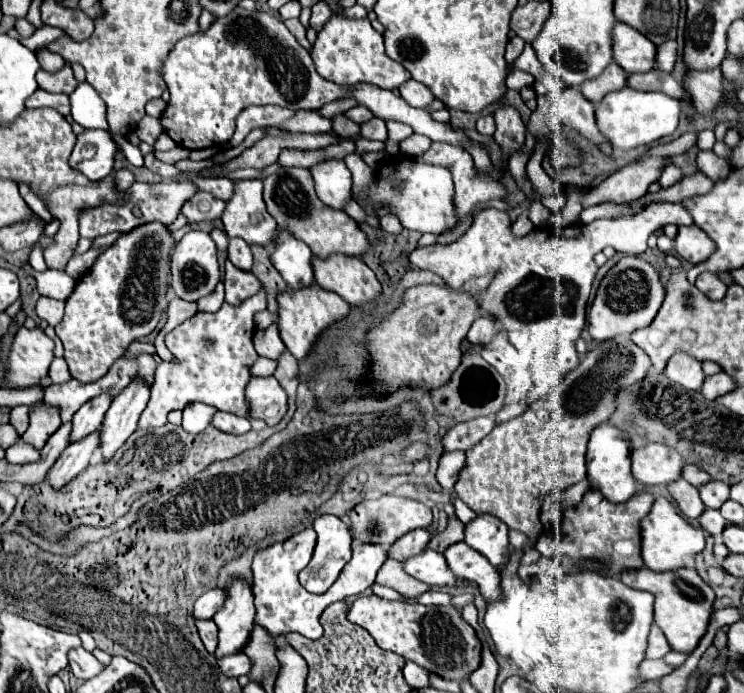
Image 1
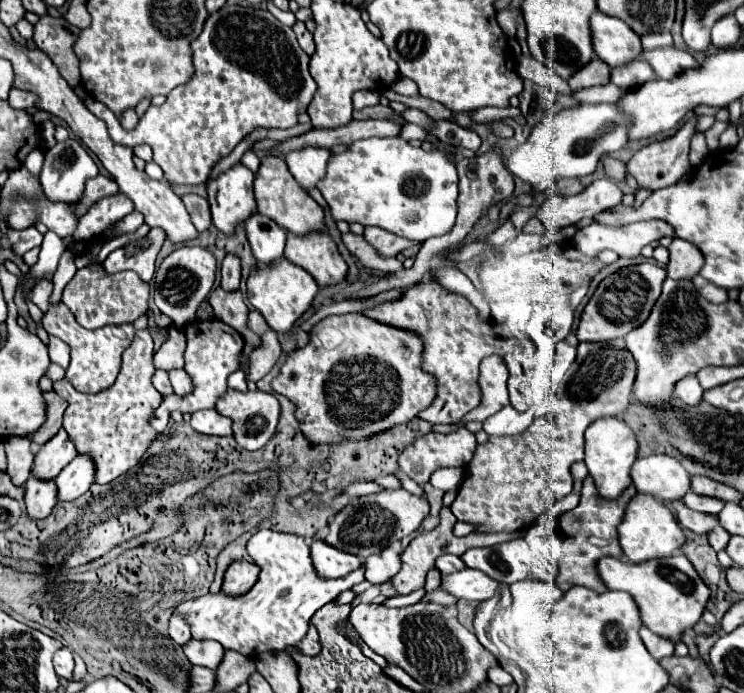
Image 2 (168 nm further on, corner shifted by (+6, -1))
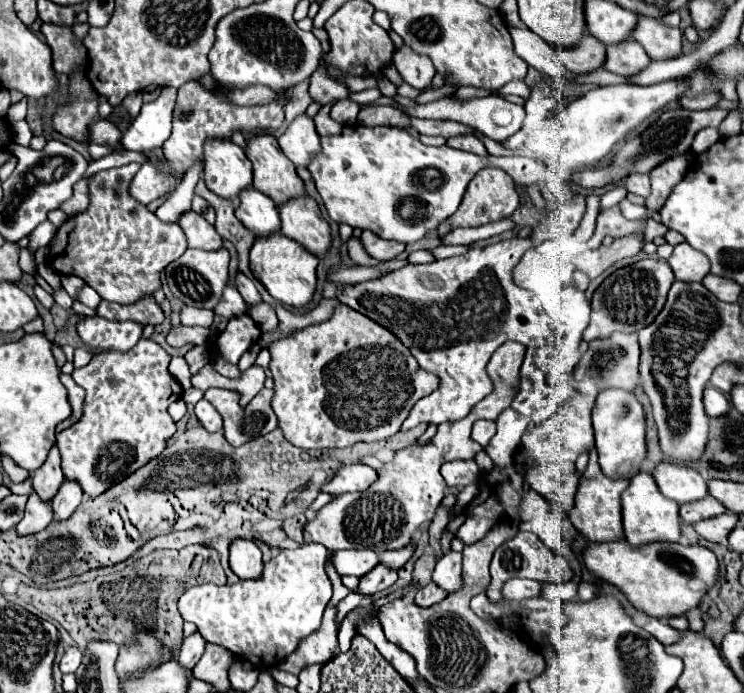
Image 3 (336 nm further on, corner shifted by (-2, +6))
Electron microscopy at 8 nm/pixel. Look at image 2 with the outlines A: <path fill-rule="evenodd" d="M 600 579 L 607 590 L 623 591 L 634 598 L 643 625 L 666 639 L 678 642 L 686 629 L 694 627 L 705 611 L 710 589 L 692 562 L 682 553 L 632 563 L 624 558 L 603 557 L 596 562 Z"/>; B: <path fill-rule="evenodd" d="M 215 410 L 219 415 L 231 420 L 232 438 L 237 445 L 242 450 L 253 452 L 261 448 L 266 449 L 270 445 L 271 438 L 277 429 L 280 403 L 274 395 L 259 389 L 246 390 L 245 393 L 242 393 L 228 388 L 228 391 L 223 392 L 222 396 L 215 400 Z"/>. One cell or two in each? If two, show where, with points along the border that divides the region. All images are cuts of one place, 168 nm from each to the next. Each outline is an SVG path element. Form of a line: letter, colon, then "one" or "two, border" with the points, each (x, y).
A: one
B: one

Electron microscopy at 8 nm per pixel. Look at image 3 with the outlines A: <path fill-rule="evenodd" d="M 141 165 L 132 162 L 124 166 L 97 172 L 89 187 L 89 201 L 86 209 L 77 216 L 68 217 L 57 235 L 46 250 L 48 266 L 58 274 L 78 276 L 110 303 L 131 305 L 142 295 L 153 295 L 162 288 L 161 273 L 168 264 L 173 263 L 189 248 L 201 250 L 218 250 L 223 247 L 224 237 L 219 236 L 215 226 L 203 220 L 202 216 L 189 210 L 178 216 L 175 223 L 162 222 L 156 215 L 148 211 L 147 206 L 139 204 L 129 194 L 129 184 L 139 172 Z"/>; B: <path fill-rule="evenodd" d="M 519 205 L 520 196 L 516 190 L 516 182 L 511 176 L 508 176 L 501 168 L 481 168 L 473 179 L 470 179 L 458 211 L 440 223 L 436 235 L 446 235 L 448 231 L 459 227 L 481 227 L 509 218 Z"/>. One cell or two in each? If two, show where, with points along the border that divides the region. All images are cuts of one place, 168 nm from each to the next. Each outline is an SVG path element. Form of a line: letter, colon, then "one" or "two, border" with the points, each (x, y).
A: two, border (175, 222), (183, 232), (188, 246)
B: one

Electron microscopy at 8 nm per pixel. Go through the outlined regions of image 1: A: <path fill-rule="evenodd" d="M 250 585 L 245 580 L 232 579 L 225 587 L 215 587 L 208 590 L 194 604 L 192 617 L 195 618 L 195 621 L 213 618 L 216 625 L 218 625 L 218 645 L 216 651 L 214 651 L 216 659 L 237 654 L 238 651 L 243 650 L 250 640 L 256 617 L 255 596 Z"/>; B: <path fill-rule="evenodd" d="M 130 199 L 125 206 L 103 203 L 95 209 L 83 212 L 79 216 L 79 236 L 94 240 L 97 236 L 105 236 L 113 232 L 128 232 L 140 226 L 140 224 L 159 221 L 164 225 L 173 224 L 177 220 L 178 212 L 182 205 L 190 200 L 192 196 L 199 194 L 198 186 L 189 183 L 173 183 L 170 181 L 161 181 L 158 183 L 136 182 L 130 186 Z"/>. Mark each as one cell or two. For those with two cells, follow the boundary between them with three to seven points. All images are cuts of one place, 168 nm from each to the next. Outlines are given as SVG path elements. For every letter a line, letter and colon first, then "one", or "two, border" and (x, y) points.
A: two, border (226, 586), (227, 598), (213, 614), (213, 617)
B: one

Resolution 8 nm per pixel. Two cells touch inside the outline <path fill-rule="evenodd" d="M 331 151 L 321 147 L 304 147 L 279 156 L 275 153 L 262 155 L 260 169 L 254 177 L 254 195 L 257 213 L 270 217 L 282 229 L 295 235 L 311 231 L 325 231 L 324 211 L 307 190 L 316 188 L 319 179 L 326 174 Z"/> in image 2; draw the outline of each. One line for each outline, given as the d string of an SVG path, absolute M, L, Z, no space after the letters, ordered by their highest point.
M304 147L283 155L292 177L304 190L316 188L319 179L326 174L331 151L321 147Z
M275 153L262 155L259 167L253 184L257 213L270 217L282 229L295 235L306 235L311 231L325 231L323 208L292 177L283 156Z

